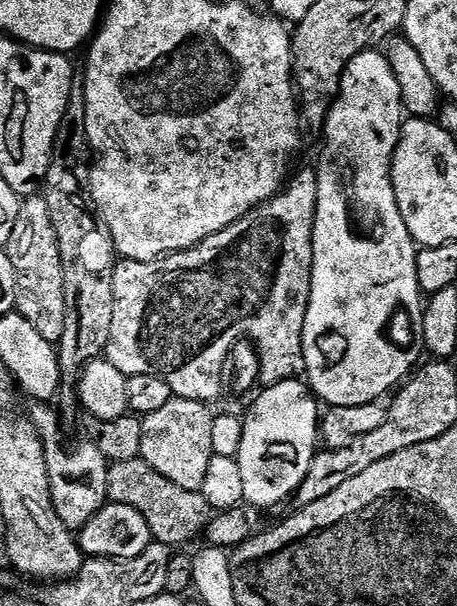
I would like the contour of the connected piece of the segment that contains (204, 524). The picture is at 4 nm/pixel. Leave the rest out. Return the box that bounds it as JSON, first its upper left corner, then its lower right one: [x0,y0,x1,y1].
[107,459,214,548]

